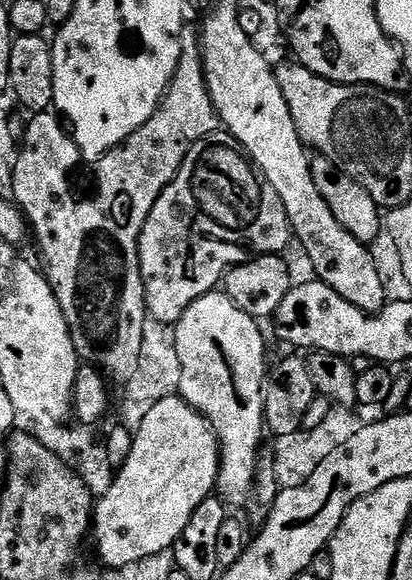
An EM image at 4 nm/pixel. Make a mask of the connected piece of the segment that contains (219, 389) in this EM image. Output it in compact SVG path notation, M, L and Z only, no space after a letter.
M219 289L193 301L174 324L181 363L178 394L206 419L219 440L217 491L228 504L246 504L252 498L255 470L261 458L259 445L265 436L263 362L267 359L267 347L259 327L252 315L242 311Z

